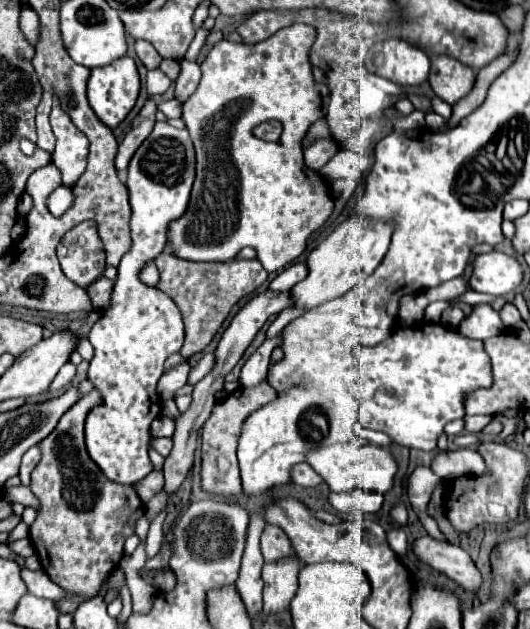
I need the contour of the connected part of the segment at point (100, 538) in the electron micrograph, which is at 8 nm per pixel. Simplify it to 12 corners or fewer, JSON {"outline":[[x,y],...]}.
{"outline":[[92,390],[60,418],[30,490],[30,538],[54,584],[96,596],[136,534],[134,484],[96,468],[84,418]]}

